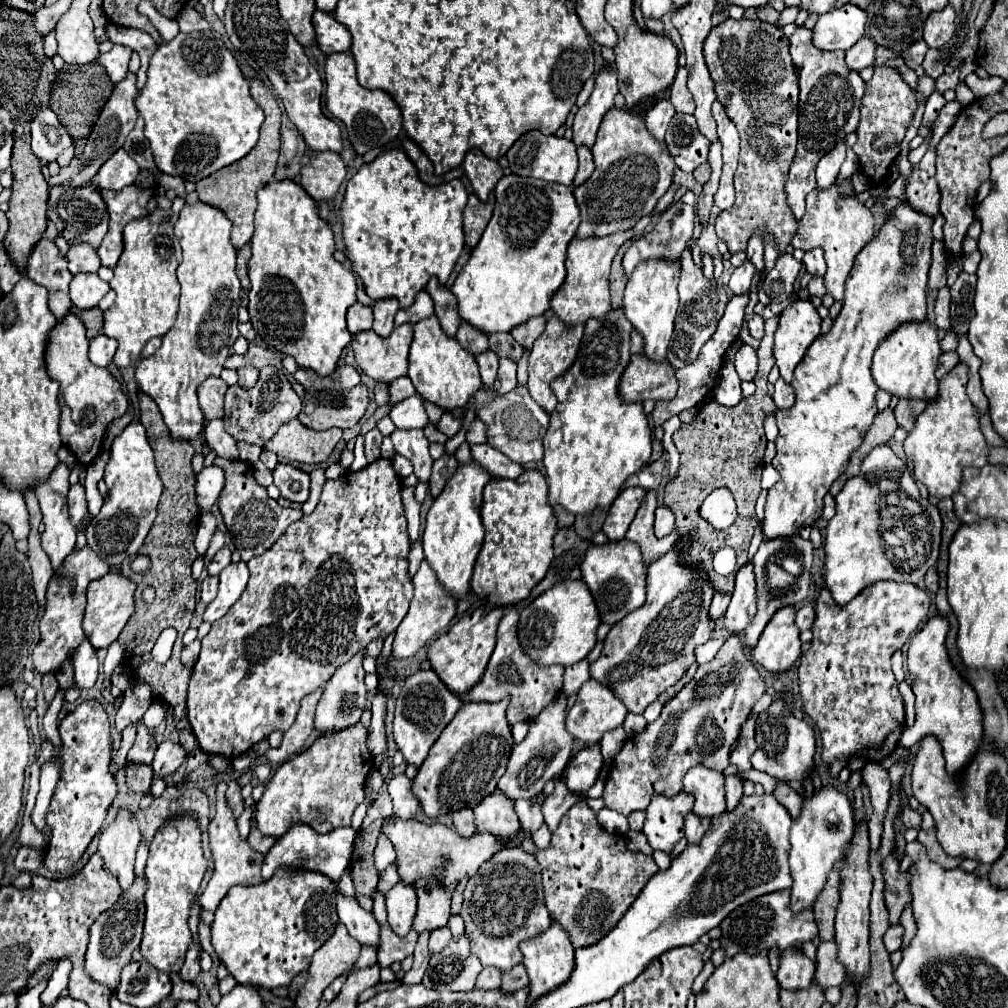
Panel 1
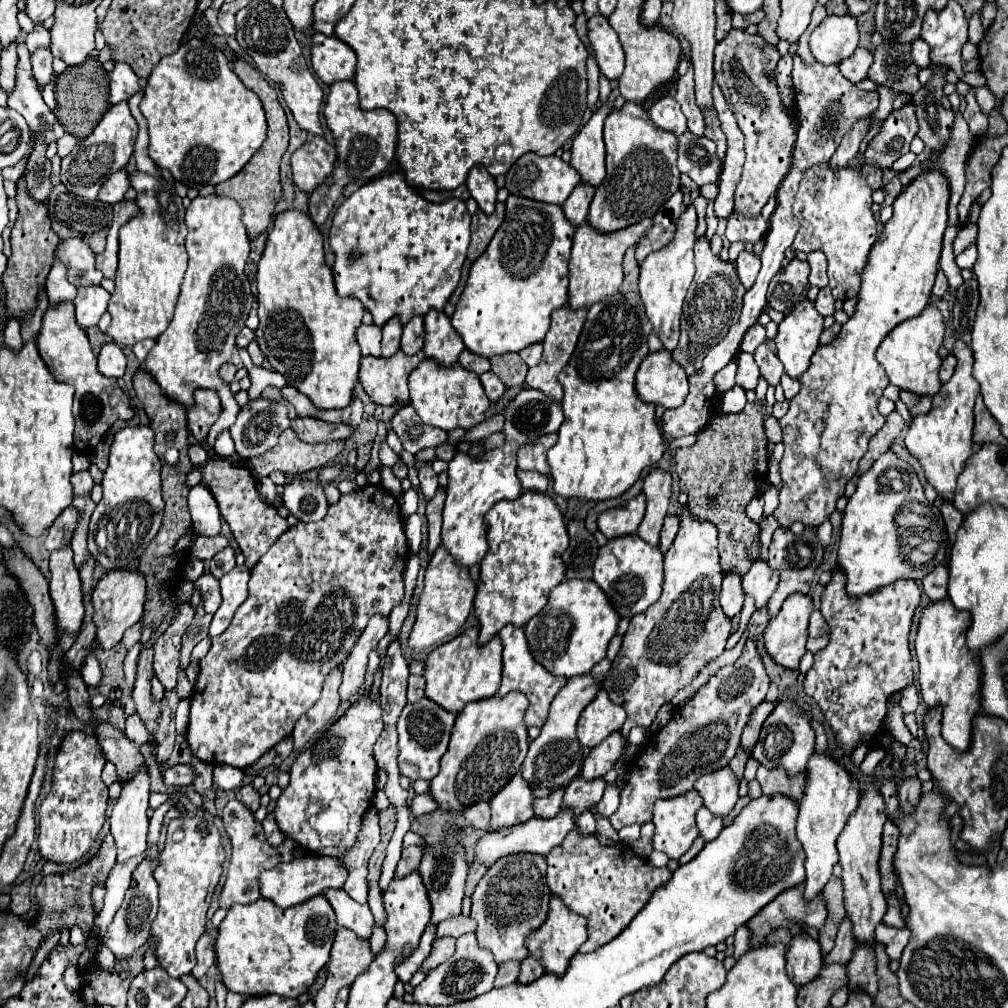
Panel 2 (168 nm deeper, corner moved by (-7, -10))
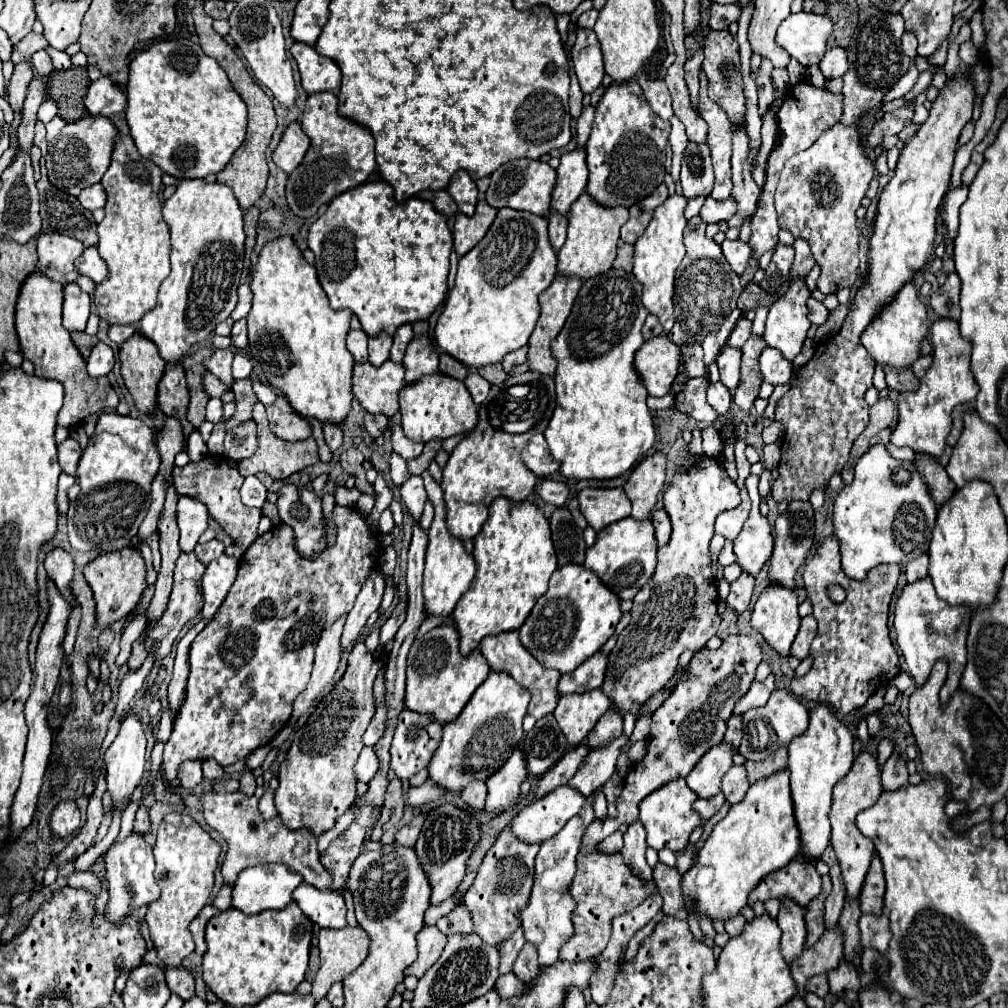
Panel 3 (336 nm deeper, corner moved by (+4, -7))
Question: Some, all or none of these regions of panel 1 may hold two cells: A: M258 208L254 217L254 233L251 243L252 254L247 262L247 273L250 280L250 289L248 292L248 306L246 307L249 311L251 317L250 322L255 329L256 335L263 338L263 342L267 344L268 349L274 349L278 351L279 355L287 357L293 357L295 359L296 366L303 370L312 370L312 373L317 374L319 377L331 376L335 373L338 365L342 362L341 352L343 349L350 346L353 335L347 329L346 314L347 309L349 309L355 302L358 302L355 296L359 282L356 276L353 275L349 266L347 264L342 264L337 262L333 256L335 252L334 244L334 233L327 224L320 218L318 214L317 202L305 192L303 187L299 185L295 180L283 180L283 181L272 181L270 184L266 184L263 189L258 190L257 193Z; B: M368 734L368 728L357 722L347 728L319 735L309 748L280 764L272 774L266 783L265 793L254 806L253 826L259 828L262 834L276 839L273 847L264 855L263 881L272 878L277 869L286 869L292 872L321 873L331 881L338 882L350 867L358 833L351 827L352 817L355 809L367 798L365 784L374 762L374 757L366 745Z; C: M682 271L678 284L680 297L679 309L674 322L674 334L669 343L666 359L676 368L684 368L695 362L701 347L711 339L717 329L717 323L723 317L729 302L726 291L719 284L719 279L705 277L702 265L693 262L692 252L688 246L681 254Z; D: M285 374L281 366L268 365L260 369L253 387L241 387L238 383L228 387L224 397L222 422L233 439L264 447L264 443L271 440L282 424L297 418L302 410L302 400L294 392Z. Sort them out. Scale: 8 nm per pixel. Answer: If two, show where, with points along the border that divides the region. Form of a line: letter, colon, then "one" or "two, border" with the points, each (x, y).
A: one
B: two, border (350, 827), (318, 833), (306, 824), (294, 824), (275, 838)
C: one
D: one

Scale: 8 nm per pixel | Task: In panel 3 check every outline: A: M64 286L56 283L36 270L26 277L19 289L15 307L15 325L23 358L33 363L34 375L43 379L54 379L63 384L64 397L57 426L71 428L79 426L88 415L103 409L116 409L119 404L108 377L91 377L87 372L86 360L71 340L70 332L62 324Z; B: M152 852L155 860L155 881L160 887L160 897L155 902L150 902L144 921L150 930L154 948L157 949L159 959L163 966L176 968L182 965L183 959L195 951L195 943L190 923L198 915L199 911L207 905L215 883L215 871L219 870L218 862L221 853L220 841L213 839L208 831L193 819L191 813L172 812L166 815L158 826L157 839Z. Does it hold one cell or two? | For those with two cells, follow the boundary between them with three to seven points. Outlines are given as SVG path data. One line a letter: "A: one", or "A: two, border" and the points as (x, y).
A: one
B: one

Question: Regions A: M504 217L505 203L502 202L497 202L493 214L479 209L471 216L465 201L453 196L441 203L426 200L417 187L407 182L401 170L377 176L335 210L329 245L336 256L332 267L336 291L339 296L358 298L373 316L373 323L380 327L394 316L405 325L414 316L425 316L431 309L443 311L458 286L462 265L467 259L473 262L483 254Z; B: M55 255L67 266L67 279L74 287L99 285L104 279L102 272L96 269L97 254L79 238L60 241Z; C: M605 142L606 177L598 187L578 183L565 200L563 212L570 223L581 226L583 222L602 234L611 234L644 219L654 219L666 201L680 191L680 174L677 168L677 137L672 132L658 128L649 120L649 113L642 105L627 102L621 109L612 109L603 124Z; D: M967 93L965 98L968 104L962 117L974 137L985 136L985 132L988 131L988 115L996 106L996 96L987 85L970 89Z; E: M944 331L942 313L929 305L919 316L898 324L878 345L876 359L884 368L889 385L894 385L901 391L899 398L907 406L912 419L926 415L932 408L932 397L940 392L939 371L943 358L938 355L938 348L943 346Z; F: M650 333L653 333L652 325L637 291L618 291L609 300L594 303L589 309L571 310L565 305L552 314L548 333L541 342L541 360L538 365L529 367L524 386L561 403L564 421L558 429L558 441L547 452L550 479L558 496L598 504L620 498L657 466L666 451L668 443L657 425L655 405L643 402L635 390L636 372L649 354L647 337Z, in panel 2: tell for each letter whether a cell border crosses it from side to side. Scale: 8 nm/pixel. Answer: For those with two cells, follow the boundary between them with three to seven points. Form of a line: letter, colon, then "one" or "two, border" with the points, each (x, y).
A: two, border (471, 216), (470, 241), (466, 251), (467, 258)
B: one
C: two, border (595, 187), (588, 206), (587, 221)
D: two, border (973, 88), (977, 105), (987, 115)
E: two, border (901, 391), (905, 390), (931, 397)
F: two, border (587, 309), (573, 353), (557, 375), (557, 381), (562, 389), (561, 402)

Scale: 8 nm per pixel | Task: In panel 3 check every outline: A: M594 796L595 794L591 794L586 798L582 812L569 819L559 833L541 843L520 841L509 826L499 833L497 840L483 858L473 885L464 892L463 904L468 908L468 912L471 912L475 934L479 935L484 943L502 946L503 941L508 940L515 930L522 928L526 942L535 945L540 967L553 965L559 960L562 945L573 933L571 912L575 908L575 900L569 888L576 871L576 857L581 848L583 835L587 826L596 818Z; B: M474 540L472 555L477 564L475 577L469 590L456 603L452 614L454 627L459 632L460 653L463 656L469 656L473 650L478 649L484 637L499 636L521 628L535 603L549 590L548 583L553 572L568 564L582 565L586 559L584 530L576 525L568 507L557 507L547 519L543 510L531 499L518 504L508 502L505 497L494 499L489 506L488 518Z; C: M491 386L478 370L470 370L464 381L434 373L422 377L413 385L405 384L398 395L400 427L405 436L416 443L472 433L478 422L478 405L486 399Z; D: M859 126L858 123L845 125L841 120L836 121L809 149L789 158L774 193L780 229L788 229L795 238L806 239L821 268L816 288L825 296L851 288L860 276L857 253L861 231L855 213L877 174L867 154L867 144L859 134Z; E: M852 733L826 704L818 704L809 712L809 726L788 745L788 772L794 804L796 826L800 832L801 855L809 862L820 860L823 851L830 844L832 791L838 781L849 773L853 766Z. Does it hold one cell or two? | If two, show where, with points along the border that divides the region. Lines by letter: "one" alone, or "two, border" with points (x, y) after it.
A: two, border (540, 843), (533, 861), (533, 882), (530, 894), (526, 904), (518, 913), (522, 927)
B: two, border (548, 519), (551, 541), (558, 566)
C: two, border (462, 381), (469, 394), (477, 406)
D: one
E: one

